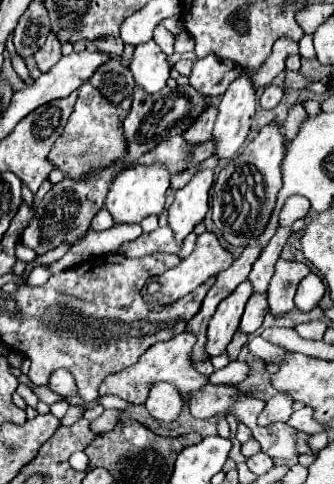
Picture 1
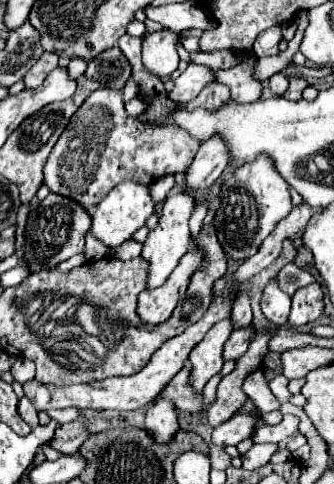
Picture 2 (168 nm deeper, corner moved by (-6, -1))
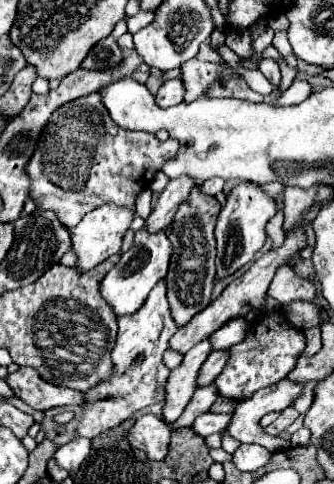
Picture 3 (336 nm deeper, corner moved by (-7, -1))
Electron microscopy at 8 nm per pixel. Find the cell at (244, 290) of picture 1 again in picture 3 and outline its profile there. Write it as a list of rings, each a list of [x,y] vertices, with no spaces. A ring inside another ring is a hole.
[[[203,340],[183,356],[183,362],[177,368],[171,370],[167,386],[165,386],[167,398],[165,398],[165,406],[163,406],[163,414],[161,414],[161,420],[165,424],[171,424],[175,418],[179,418],[183,408],[191,400],[193,392],[197,390],[195,376],[201,368],[203,360],[209,356],[209,352],[211,352],[211,344],[209,344],[209,340]]]

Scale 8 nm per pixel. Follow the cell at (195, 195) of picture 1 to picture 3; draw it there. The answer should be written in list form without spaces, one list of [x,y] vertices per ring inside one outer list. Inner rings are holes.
[[[135,232],[133,246],[121,254],[119,262],[107,272],[107,276],[101,280],[101,286],[99,286],[103,300],[111,306],[117,318],[131,316],[143,306],[153,286],[165,278],[169,270],[171,254],[173,254],[173,246],[167,240],[165,232],[159,232],[155,236],[147,236],[147,232]]]

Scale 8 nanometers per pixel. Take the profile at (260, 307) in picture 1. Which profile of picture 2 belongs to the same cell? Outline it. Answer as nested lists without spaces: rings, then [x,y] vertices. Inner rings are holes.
[[[248,324],[244,328],[236,328],[232,334],[230,334],[230,340],[226,342],[226,348],[224,348],[224,360],[238,360],[248,344],[252,342],[254,338],[254,326]]]

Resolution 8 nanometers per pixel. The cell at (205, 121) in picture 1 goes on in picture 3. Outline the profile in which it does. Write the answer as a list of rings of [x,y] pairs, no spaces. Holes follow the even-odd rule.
[[[197,58],[187,60],[181,66],[181,78],[185,86],[185,96],[183,100],[197,100],[203,96],[207,84],[213,84],[219,76],[233,76],[235,72],[227,64],[211,64],[211,62],[201,62]]]

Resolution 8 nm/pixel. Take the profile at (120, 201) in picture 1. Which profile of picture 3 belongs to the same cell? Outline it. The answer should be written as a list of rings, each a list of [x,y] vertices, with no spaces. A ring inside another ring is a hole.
[[[105,204],[101,208],[91,210],[87,216],[83,216],[83,220],[75,228],[71,228],[71,252],[77,258],[75,270],[87,272],[87,270],[95,268],[97,264],[101,264],[103,260],[107,260],[109,256],[119,254],[123,234],[129,230],[133,214],[135,214],[133,210],[115,208],[115,204]]]

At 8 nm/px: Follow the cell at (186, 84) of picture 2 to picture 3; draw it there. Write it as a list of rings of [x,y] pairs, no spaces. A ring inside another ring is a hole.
[[[181,78],[163,82],[163,86],[159,88],[159,92],[155,96],[155,104],[159,104],[159,108],[175,106],[181,100],[183,100],[183,84],[181,84]]]

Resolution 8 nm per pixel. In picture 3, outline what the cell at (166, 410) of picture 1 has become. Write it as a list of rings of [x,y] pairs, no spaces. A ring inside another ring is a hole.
[[[153,414],[139,416],[127,434],[127,442],[133,448],[145,452],[149,460],[163,460],[167,456],[169,440],[171,440],[171,428],[163,424],[159,416]]]

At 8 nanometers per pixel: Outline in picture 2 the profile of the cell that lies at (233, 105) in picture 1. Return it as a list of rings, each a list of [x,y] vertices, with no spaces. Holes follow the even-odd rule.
[[[220,134],[210,136],[202,142],[192,166],[188,168],[186,176],[186,190],[192,192],[194,188],[208,188],[212,186],[218,176],[224,172],[224,168],[230,162],[230,150]]]

